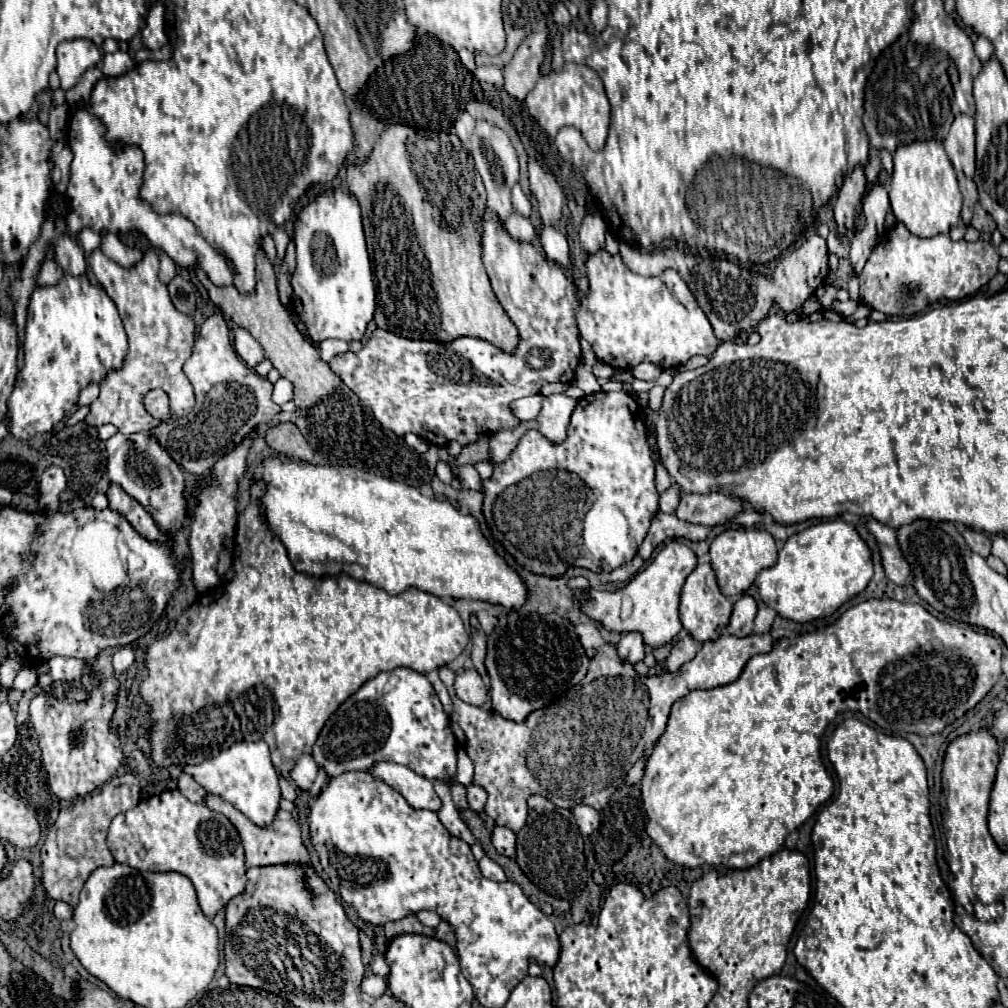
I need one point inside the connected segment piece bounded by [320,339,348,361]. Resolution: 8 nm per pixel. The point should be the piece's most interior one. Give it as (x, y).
(334, 347)

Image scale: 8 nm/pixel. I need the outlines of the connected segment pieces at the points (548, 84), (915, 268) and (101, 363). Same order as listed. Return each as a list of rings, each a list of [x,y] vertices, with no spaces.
[[[564,65],[560,73],[550,73],[542,79],[538,79],[536,87],[528,93],[525,106],[530,115],[538,121],[538,125],[548,133],[552,139],[560,127],[574,125],[580,129],[584,139],[592,149],[602,149],[608,125],[610,125],[610,105],[604,97],[604,87],[600,85],[600,77],[584,65]]]
[[[898,223],[882,243],[872,251],[860,279],[860,297],[862,301],[886,313],[888,317],[898,315],[916,315],[924,309],[922,301],[932,303],[936,299],[958,301],[974,295],[982,285],[986,285],[998,273],[998,251],[986,243],[966,243],[952,241],[948,235],[936,237],[916,237],[902,223]]]
[[[68,275],[68,281],[34,289],[26,321],[24,367],[16,377],[16,387],[8,399],[8,409],[12,413],[10,433],[16,439],[28,439],[34,437],[34,433],[50,431],[66,417],[68,411],[76,407],[80,391],[92,383],[100,385],[108,377],[108,373],[122,369],[124,357],[128,353],[128,337],[116,305],[112,305],[112,299],[100,287],[94,287],[88,277]]]

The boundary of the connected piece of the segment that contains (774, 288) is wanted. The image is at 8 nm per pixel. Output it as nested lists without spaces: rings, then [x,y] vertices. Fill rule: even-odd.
[[[816,233],[796,249],[778,257],[772,279],[728,259],[704,261],[702,257],[686,255],[676,249],[640,253],[630,245],[620,243],[620,257],[630,271],[640,275],[660,275],[664,269],[674,265],[710,319],[716,337],[722,341],[734,339],[740,331],[750,331],[754,325],[758,325],[768,315],[772,303],[776,303],[786,313],[792,313],[796,307],[804,305],[804,301],[816,293],[818,285],[824,285],[824,267],[828,267],[826,241]]]

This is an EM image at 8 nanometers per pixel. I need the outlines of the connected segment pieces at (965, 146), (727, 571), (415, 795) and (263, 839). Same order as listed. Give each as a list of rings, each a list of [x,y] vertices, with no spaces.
[[[958,115],[952,123],[948,137],[944,139],[944,149],[956,171],[962,171],[968,179],[976,172],[976,150],[974,117]]]
[[[730,529],[720,533],[712,545],[710,545],[710,565],[716,573],[716,581],[720,591],[726,597],[736,597],[742,595],[758,577],[760,571],[772,567],[778,559],[778,551],[776,551],[776,543],[772,539],[770,533],[766,533],[764,529]]]
[[[380,763],[380,765],[372,767],[372,775],[380,777],[392,789],[396,789],[408,801],[408,805],[412,805],[414,809],[428,809],[428,811],[436,813],[442,807],[442,801],[436,795],[432,781],[416,775],[414,771],[410,771],[404,765]]]
[[[208,795],[206,805],[212,811],[218,811],[222,815],[226,815],[230,819],[230,823],[238,829],[244,851],[246,851],[246,867],[268,867],[268,865],[300,865],[300,867],[310,867],[310,853],[302,841],[302,833],[298,823],[294,821],[294,817],[286,811],[278,811],[276,813],[276,821],[268,827],[268,829],[260,829],[258,825],[252,825],[252,821],[248,821],[248,817],[244,817],[234,805],[220,801],[220,797],[216,795]]]

